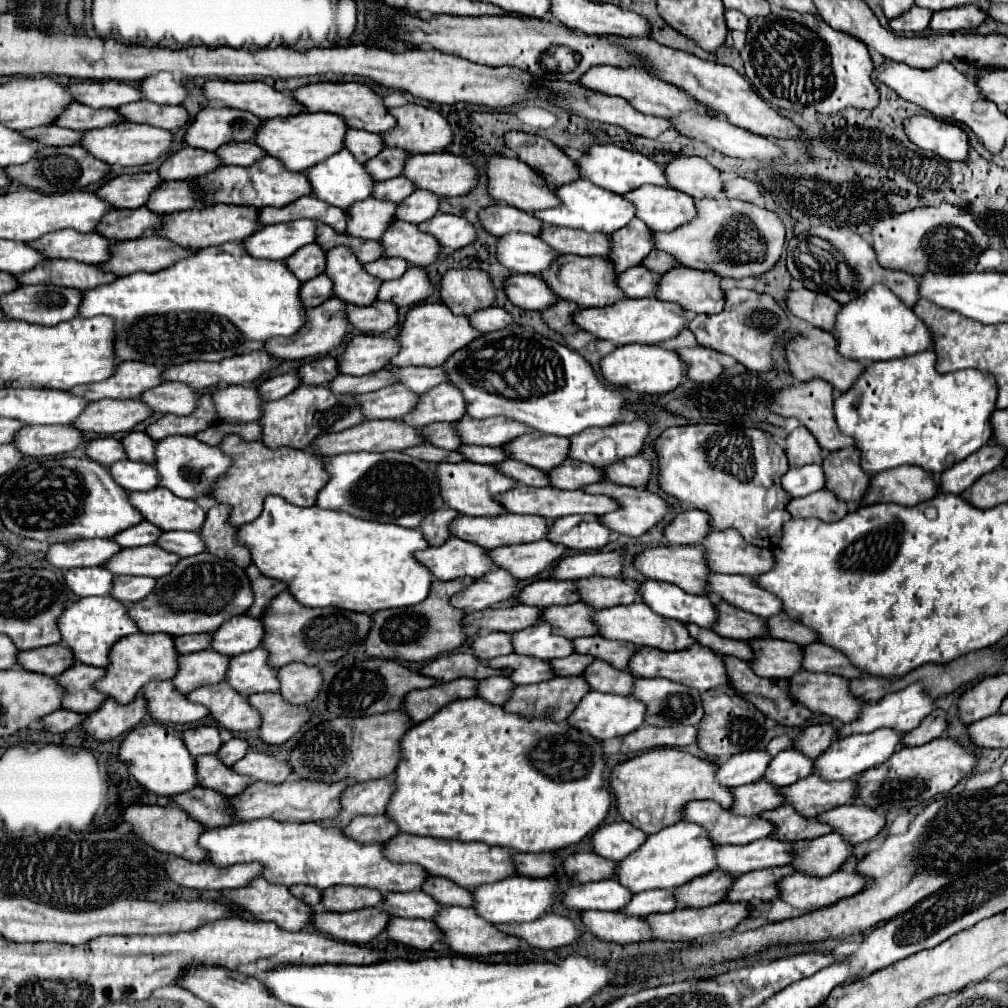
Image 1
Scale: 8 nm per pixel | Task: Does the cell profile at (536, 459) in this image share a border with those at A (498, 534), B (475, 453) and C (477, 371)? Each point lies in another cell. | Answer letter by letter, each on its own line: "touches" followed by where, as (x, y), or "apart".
A: apart
B: touches (506, 450)
C: touches (548, 434)

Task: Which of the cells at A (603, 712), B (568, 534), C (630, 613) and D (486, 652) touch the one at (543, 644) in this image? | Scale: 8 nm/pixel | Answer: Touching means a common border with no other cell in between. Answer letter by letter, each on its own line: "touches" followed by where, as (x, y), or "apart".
A: apart
B: apart
C: apart
D: touches (511, 643)

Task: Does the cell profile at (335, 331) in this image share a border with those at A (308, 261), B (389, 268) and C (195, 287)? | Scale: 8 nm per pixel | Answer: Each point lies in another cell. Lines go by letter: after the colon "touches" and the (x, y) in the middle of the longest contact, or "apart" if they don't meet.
A: apart
B: apart
C: touches (287, 336)

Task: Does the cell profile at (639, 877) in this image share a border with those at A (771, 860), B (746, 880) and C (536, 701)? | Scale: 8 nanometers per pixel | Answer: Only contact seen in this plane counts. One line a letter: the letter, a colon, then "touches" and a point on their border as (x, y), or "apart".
A: touches (715, 855)
B: apart
C: apart

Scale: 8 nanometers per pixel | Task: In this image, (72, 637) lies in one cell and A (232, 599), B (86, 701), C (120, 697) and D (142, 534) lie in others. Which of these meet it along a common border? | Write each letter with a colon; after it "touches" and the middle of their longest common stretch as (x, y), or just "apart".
A: touches (132, 619)
B: touches (89, 664)
C: touches (114, 644)
D: apart

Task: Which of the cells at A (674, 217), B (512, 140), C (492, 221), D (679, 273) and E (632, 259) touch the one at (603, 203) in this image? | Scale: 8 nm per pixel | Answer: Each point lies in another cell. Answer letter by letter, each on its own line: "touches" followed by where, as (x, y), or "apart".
A: touches (631, 204)
B: touches (567, 182)
C: touches (536, 218)
D: apart
E: touches (622, 226)

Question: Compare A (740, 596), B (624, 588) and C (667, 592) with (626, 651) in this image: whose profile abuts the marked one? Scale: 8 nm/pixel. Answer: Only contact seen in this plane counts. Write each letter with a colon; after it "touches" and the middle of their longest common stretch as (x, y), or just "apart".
A: apart
B: apart
C: apart

